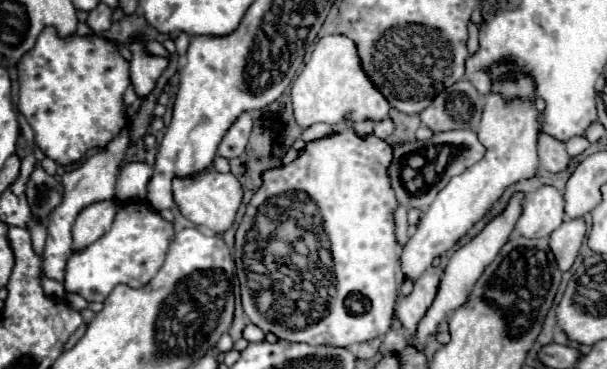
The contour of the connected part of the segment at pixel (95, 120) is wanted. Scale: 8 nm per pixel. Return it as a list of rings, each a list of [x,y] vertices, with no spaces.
[[[45,28],[17,70],[19,112],[31,124],[35,144],[55,164],[75,164],[87,150],[107,146],[127,126],[123,94],[129,86],[129,62],[121,58],[117,44],[99,36],[63,40],[55,28]]]

